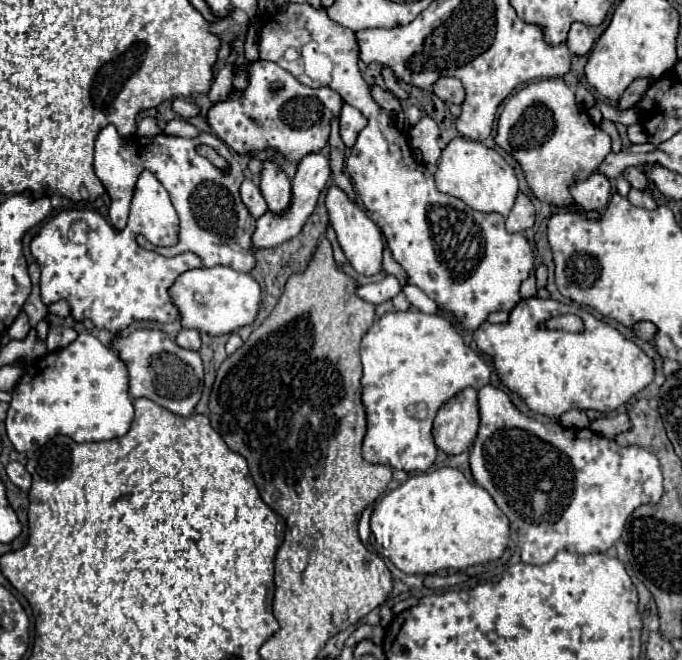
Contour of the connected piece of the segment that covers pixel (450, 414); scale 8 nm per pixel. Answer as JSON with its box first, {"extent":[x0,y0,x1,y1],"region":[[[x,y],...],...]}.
{"extent":[434,388,478,454],"region":[[[474,388],[462,390],[448,400],[434,418],[434,442],[446,454],[462,454],[468,450],[478,432],[478,398]]]}

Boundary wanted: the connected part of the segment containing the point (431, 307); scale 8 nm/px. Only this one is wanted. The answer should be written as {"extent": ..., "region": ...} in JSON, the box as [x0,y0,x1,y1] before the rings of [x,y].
{"extent":[402,284,438,314],"region":[[[406,284],[406,286],[402,288],[402,292],[404,292],[404,296],[408,298],[408,302],[414,304],[420,312],[424,312],[424,314],[436,314],[436,312],[438,312],[436,302],[430,300],[418,286],[414,286],[414,284]]]}

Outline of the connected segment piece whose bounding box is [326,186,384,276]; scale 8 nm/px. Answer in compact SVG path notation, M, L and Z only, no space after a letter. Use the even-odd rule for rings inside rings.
M338 186L328 188L328 192L326 192L326 208L328 208L328 214L330 214L330 224L336 230L338 242L340 242L348 262L352 264L352 268L362 276L374 276L374 274L382 272L384 242L382 242L378 226L366 216L366 212L362 208L358 208L354 202L350 202L348 196Z

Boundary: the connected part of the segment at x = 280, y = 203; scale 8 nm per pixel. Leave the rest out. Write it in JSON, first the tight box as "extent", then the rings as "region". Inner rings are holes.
{"extent":[260,162,292,214],"region":[[[264,162],[264,170],[260,174],[260,190],[272,214],[282,214],[288,210],[292,200],[292,186],[278,164]]]}

